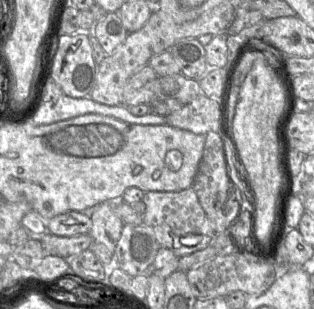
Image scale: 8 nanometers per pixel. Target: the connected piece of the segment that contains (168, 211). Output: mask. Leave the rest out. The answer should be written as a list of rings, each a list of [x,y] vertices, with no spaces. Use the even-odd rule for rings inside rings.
[[[192,187],[181,191],[144,192],[142,201],[145,204],[143,224],[153,230],[160,246],[182,257],[212,245],[215,231]]]

